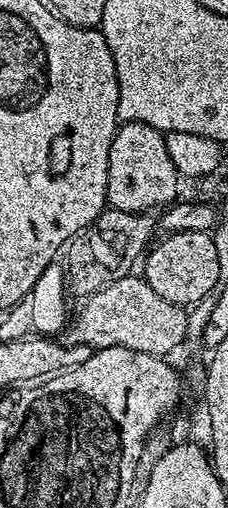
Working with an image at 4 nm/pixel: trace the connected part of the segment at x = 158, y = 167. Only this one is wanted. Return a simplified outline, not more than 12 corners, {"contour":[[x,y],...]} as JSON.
{"contour":[[123,122],[107,204],[152,213],[177,200],[165,134]]}

